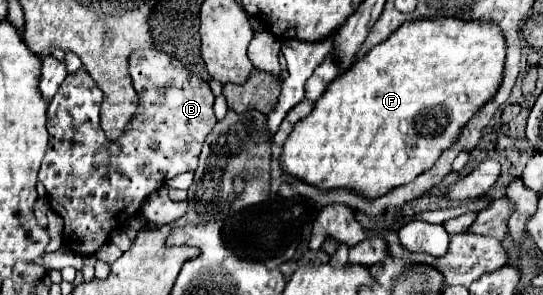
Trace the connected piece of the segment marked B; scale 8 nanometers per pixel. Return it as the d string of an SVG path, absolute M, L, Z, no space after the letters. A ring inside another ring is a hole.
M155 48L135 50L131 78L141 104L121 134L121 142L107 140L99 128L101 90L85 68L67 74L47 108L49 148L39 180L45 184L53 212L65 222L63 248L73 254L93 256L113 230L123 228L127 218L139 214L147 196L173 176L195 172L201 146L217 124L209 84L191 74L175 56Z

